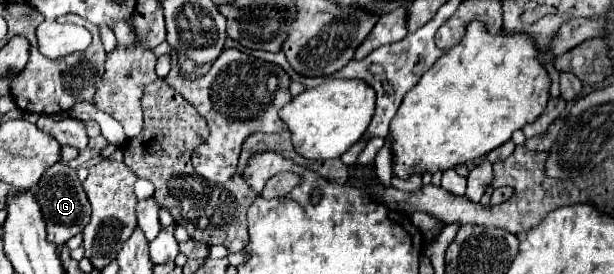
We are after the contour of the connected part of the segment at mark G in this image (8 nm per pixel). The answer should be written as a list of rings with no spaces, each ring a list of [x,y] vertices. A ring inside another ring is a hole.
[[[58,161],[50,169],[46,169],[42,179],[38,181],[36,197],[38,197],[38,203],[40,203],[42,213],[46,217],[48,241],[52,241],[56,245],[66,243],[70,237],[80,233],[88,225],[88,221],[90,221],[90,201],[86,197],[82,181],[78,179],[76,169],[68,167],[62,161]]]

